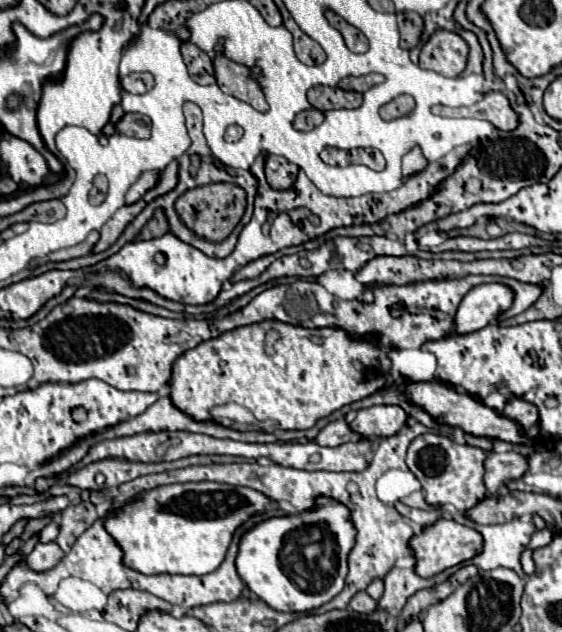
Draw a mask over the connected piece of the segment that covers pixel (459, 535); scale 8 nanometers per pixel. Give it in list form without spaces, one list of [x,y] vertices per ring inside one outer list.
[[[439,520],[437,524],[427,526],[423,530],[423,534],[413,536],[411,546],[413,546],[415,558],[417,558],[415,572],[421,578],[431,578],[431,576],[435,576],[435,574],[439,574],[439,572],[443,572],[447,568],[453,568],[453,566],[457,566],[461,562],[467,562],[467,560],[475,558],[477,554],[481,554],[483,538],[473,528],[467,528],[467,526],[457,524],[453,520]]]

